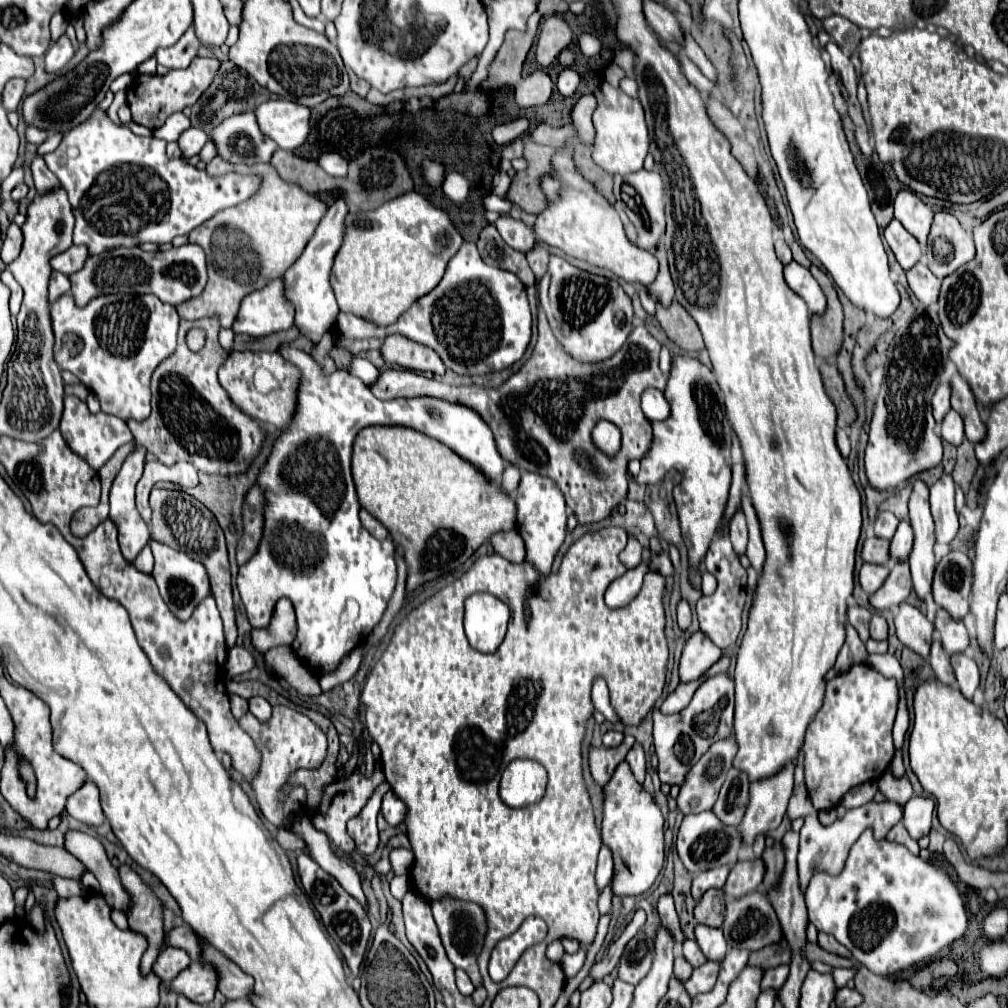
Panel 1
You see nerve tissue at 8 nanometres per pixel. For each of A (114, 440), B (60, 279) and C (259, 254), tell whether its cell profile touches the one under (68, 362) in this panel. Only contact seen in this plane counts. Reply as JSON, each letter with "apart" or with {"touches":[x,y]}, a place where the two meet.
{"A":{"touches":[113,415]},"B":{"touches":[60,296]},"C":{"touches":[177,312]}}

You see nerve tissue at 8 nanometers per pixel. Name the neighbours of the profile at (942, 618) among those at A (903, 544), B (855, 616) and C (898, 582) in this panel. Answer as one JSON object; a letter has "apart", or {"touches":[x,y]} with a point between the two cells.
{"A":"apart","B":"apart","C":"apart"}

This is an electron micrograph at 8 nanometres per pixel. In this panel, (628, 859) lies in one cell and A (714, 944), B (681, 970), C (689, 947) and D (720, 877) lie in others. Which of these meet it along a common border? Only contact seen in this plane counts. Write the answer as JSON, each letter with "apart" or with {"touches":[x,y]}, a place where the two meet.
{"A":"apart","B":"apart","C":"apart","D":"apart"}

